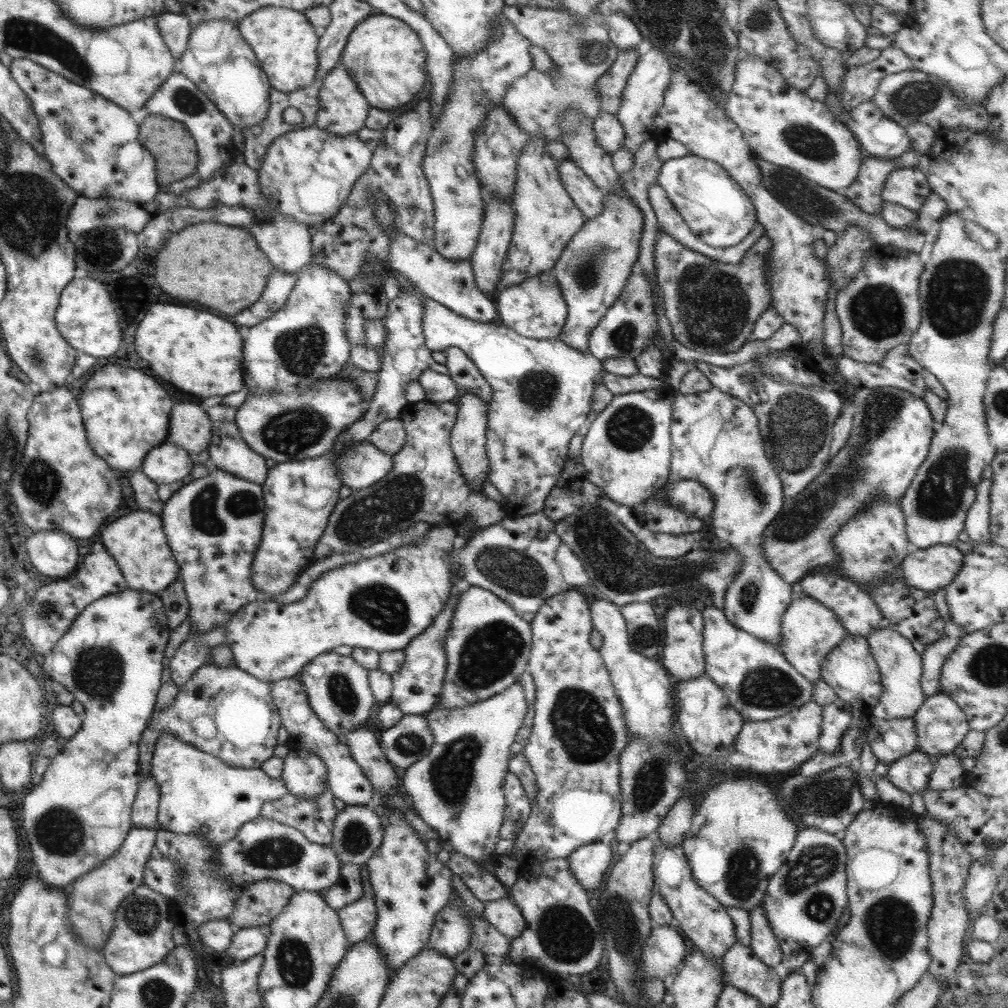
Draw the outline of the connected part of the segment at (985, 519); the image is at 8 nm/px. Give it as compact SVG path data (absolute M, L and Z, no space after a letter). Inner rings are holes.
M982 479L976 486L976 500L968 509L964 532L972 544L994 545L989 531L991 479Z

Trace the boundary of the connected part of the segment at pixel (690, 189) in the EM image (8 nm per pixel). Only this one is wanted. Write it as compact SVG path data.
M686 155L664 161L657 183L666 191L689 229L714 248L728 248L742 242L757 221L750 197L723 166L706 158Z

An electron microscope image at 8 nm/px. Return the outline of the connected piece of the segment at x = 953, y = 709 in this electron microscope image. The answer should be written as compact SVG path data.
M942 692L925 697L913 719L916 749L936 758L953 752L971 729L962 709Z

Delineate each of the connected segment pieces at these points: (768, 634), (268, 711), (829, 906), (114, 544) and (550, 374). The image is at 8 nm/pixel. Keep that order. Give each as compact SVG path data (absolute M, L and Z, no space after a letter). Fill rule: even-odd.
M716 389L682 395L673 392L671 431L670 480L685 479L699 482L712 493L714 508L711 512L712 530L724 546L734 547L743 556L741 571L733 578L724 595L723 613L740 630L766 643L773 644L781 651L780 632L782 617L794 599L791 584L788 584L765 560L761 542L764 529L782 510L784 503L783 487L772 463L765 453L763 438L758 430L756 415L739 398Z
M206 664L196 670L187 684L180 686L175 701L163 710L155 710L151 716L149 725L144 729L139 742L139 772L141 775L150 772L153 750L156 739L164 733L172 733L177 739L183 740L198 750L208 754L216 755L221 761L230 766L245 769L258 769L259 766L269 758L272 758L274 748L277 746L278 731L281 727L278 709L271 695L271 683L262 682L256 677L240 670L238 667L220 667L216 664ZM200 714L207 714L211 722L211 735L208 740L196 736L192 728L192 720Z
M807 827L797 834L794 847L790 850L786 862L776 874L770 877L766 896L761 906L765 911L772 932L776 935L782 951L782 964L790 973L799 972L801 966L811 960L812 950L836 931L838 919L848 907L847 896L847 853L840 835L832 835L816 828Z
M139 509L116 519L100 534L102 544L118 562L128 589L160 594L179 576L179 566L161 522L158 514Z
M421 296L423 300L423 319L422 328L425 336L425 346L430 351L446 351L449 347L455 347L461 349L472 360L472 363L479 370L480 375L488 382L488 385L492 387L492 397L488 404L488 421L486 422L486 452L489 462L489 478L490 484L494 486L500 494L504 497L503 504L506 514L509 516L526 516L533 512L543 510L545 500L548 497L552 488L556 486L556 482L560 480L559 474L562 472L564 463L567 461L569 454L569 444L571 438L580 430L582 426L587 426L588 415L591 411L592 397L594 396L594 388L596 388L596 380L603 372L602 362L594 357L591 352L574 350L565 342L562 342L559 338L552 338L550 340L536 340L535 338L526 338L520 336L515 330L508 328L504 323L500 324L494 320L492 323L478 322L464 318L459 314L456 314L453 310L450 310L447 306L432 300L426 296Z

